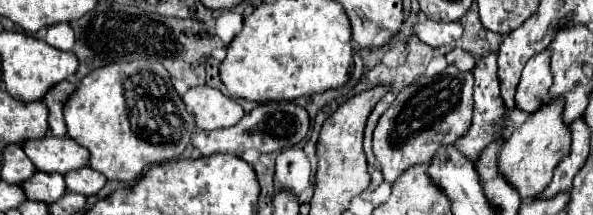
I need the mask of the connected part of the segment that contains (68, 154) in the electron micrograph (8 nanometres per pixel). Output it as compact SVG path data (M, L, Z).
M46 135L42 139L28 139L22 143L22 149L36 169L46 173L68 173L88 163L88 151L70 137Z

